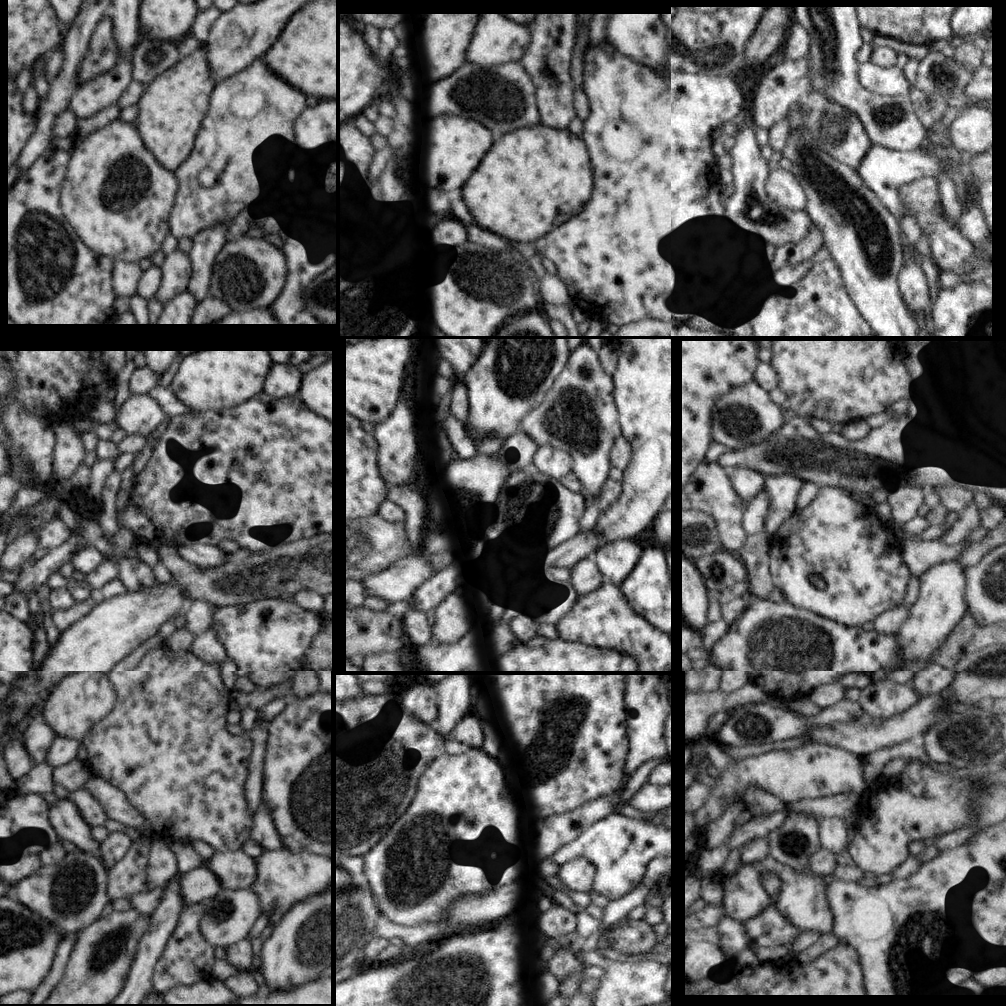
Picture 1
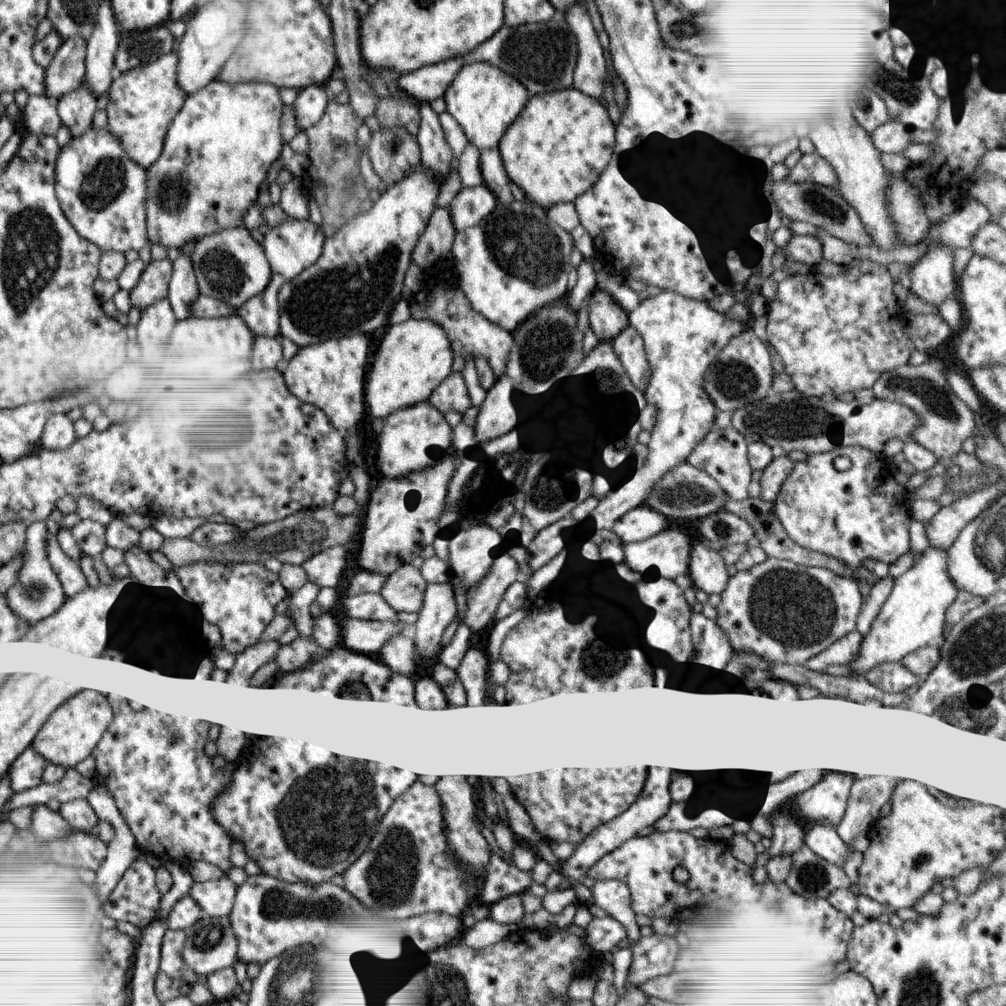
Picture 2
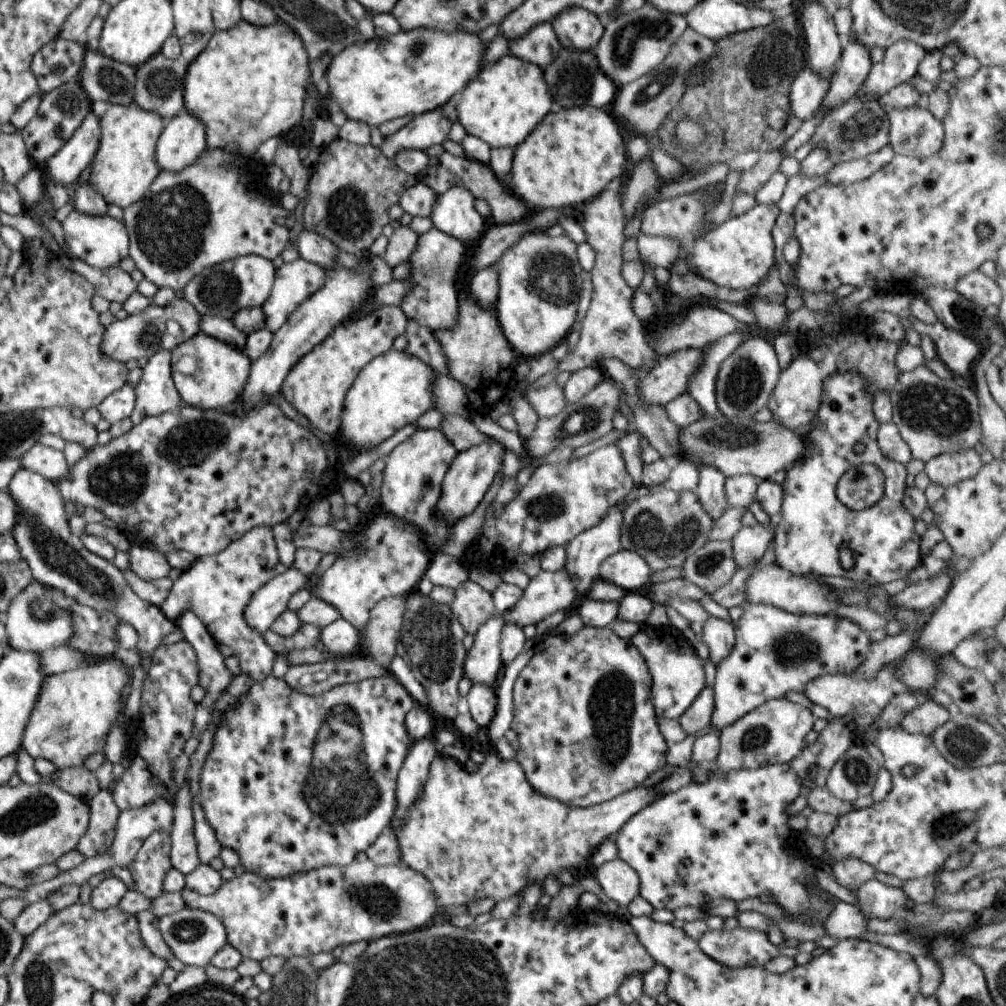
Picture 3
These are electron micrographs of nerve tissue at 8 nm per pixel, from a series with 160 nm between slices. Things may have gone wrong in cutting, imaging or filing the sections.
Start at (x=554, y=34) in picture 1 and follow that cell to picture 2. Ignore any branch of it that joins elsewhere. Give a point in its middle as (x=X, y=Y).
(x=590, y=79)

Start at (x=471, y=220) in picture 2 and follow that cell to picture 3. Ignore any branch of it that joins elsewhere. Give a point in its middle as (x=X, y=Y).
(x=432, y=302)

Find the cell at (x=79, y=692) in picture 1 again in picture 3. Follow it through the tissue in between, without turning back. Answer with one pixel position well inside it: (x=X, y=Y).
(x=76, y=710)

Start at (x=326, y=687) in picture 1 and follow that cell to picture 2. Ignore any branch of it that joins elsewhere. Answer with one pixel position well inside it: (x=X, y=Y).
(x=301, y=600)

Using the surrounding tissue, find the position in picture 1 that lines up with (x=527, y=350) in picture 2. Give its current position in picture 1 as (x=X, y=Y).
(x=510, y=364)

